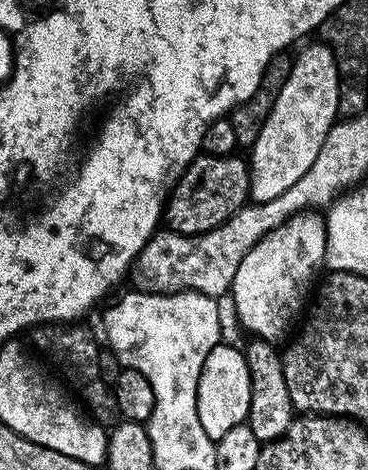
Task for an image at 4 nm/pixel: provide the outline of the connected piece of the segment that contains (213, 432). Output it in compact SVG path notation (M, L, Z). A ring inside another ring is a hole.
M228 342L216 344L203 361L197 383L197 413L203 430L207 430L207 434L216 442L227 434L227 430L248 421L250 406L251 378L244 351L240 347L232 348Z

